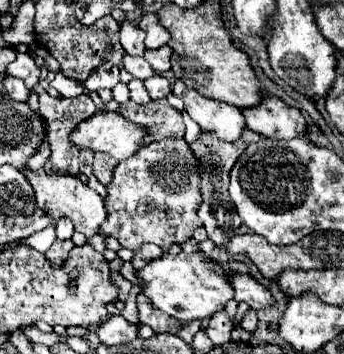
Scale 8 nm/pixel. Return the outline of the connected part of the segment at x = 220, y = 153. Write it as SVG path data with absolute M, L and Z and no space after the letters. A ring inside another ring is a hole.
M203 133L201 141L197 143L191 143L191 149L195 151L197 159L199 159L199 167L201 167L201 181L203 181L203 187L205 187L205 193L203 193L203 203L197 211L197 215L201 217L205 229L207 229L207 235L209 239L215 243L215 245L223 245L229 237L233 237L235 229L241 227L241 219L229 199L229 193L227 193L227 187L229 187L229 171L231 167L235 165L237 157L243 153L243 149L247 147L247 143L243 143L241 139L237 143L223 143L219 141L215 135L209 135L209 133Z

